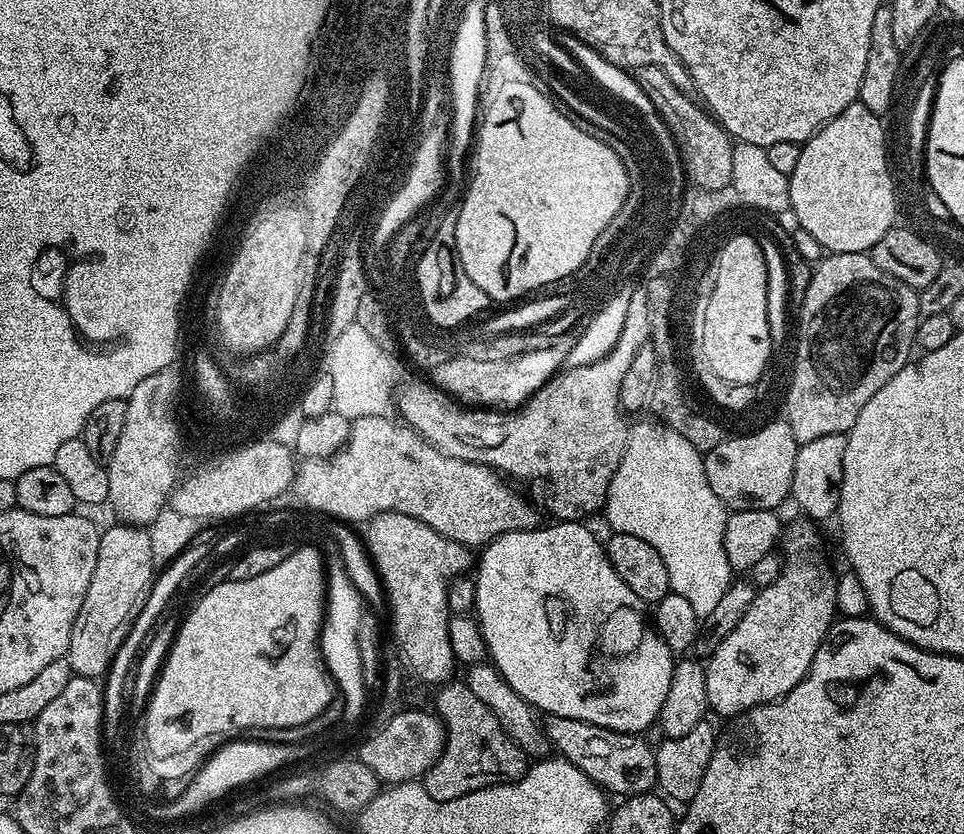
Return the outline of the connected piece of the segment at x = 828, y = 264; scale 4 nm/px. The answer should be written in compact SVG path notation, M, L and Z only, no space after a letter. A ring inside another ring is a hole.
M833 252L813 267L810 286L806 286L800 312L800 341L796 344L796 365L788 384L788 401L784 408L790 430L797 445L826 438L826 434L848 433L858 422L862 406L910 363L916 331L921 322L920 294L917 289L898 282L894 274L886 274L868 252Z

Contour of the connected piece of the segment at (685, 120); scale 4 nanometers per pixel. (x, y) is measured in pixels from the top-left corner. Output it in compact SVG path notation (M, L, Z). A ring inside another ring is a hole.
M642 66L635 69L634 77L643 93L650 98L654 112L664 121L670 134L676 140L687 183L693 189L707 194L723 193L725 191L723 188L727 189L731 185L734 171L734 154L732 153L734 141L727 130L692 96L682 94L682 90L678 90L678 86L670 82L666 70L658 66Z

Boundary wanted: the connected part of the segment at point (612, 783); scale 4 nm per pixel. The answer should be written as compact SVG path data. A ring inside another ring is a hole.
M548 716L543 721L542 731L549 745L563 756L582 774L586 774L605 793L616 798L640 796L643 792L652 792L657 787L656 753L653 745L644 741L643 735L634 732L606 730L578 718ZM613 792L613 793L612 793Z

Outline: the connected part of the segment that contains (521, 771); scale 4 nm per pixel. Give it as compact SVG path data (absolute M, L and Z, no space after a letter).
M464 682L456 683L445 683L437 691L441 692L436 696L434 712L444 724L444 749L438 762L422 777L426 794L438 802L450 802L495 784L509 784L522 778L530 767L529 757L506 734L486 704Z

